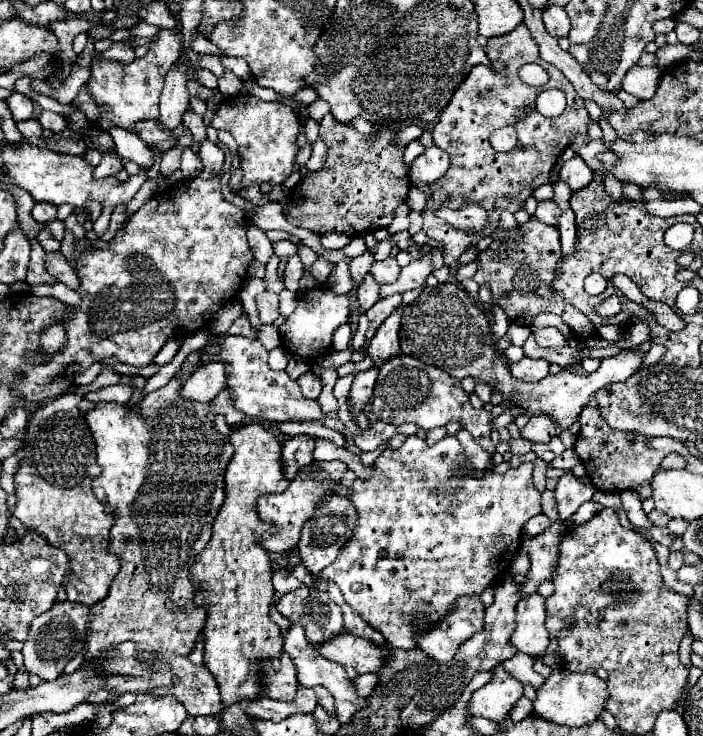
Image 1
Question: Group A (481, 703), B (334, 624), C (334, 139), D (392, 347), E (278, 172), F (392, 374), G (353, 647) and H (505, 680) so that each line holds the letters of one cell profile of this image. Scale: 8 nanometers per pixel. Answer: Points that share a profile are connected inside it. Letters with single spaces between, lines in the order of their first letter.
A H
B
C
D
E
F
G

